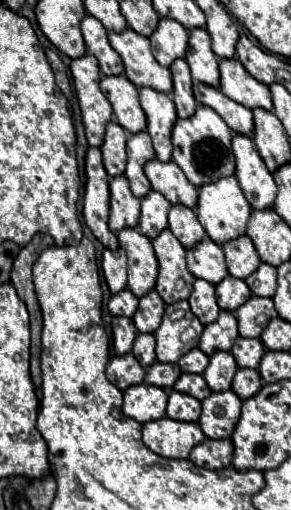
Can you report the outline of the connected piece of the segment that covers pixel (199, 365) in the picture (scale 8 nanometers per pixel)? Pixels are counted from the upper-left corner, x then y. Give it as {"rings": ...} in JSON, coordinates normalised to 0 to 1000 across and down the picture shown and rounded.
{"rings":[[[656,684],[649,692],[636,692],[615,704],[615,720],[622,720],[629,731],[677,731],[677,735],[691,735],[704,727],[711,712],[718,712],[718,700],[691,684]]]}

